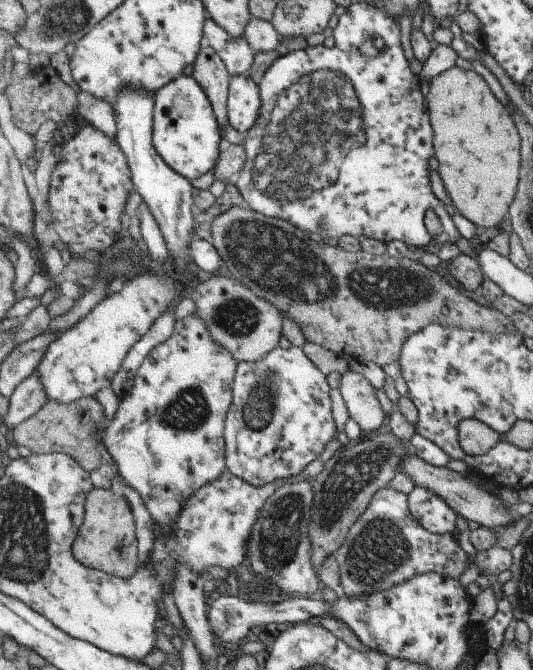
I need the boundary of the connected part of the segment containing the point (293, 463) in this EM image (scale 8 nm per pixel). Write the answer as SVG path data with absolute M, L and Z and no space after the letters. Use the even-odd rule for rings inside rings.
M295 345L285 349L278 346L260 361L243 361L238 364L233 404L226 420L226 461L228 469L235 476L254 484L256 487L264 487L266 484L274 482L284 482L286 479L291 480L297 474L301 474L313 460L321 459L321 454L325 452L327 444L335 438L337 438L337 426L335 426L333 408L331 408L331 386L327 382L327 375L315 366L315 363L309 358L304 349L300 349Z

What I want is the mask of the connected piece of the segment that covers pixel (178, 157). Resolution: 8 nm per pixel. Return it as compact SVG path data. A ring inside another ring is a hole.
M193 74L191 76L183 75L158 90L154 108L155 148L173 170L186 176L192 182L213 171L219 160L219 151L224 147L220 125L206 90L203 90L202 84Z

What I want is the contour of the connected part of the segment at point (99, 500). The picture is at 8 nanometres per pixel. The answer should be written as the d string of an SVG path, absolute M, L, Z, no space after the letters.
M95 487L86 500L86 520L74 542L74 555L85 566L105 571L109 575L128 579L138 572L141 559L138 555L135 511L118 489Z

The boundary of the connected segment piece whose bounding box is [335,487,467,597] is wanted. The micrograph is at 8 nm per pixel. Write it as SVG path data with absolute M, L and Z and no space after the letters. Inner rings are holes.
M379 488L365 514L352 524L345 544L335 554L340 564L342 593L365 597L402 585L418 574L441 573L461 578L467 554L454 534L433 534L411 514L409 494Z

